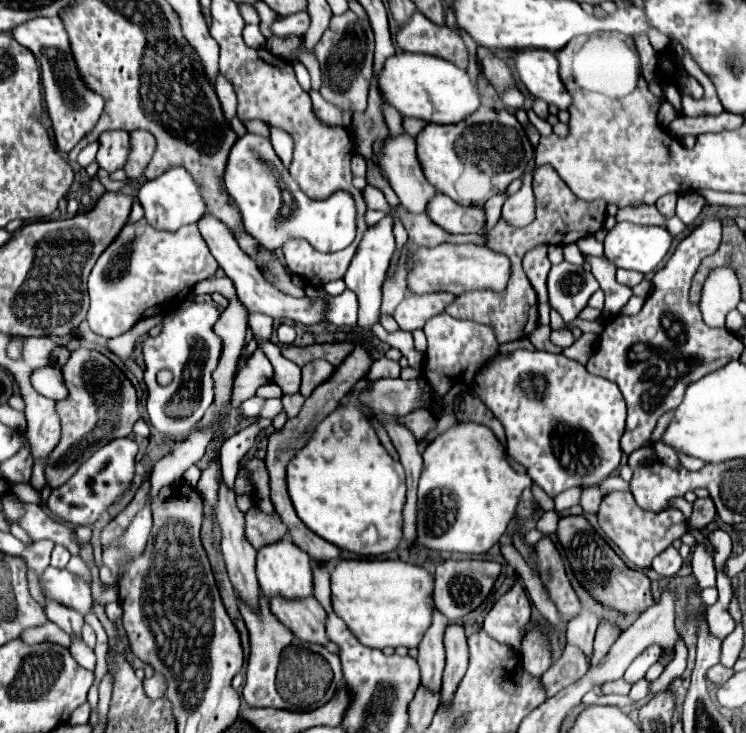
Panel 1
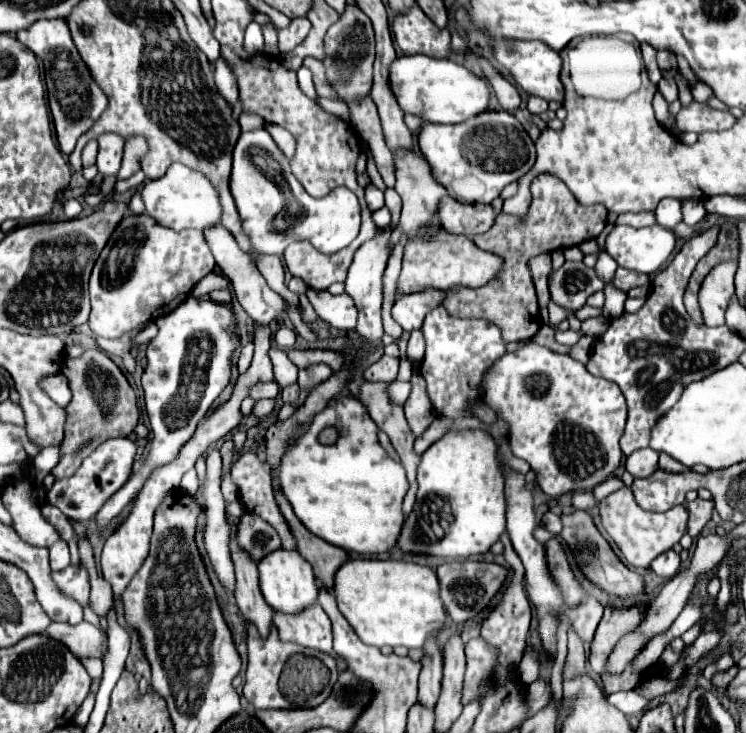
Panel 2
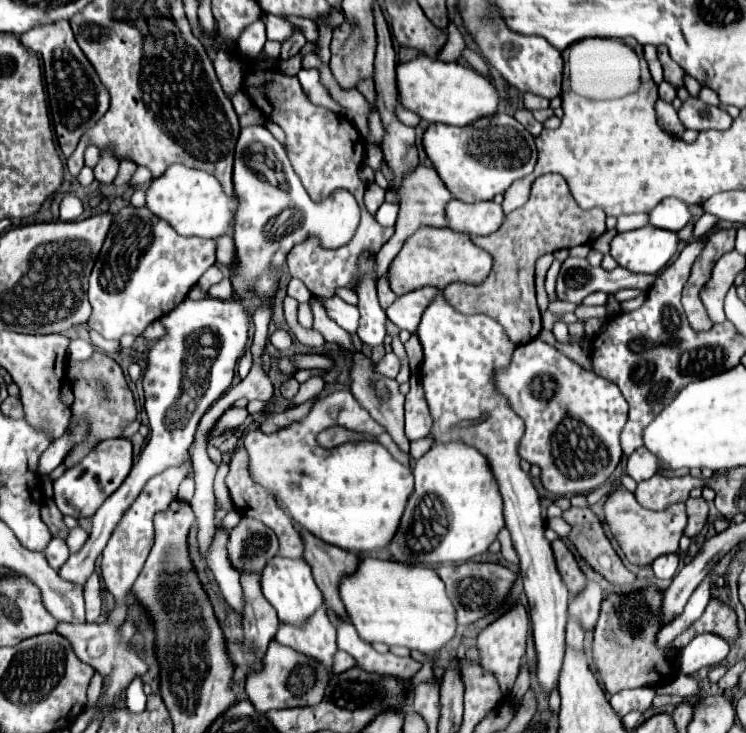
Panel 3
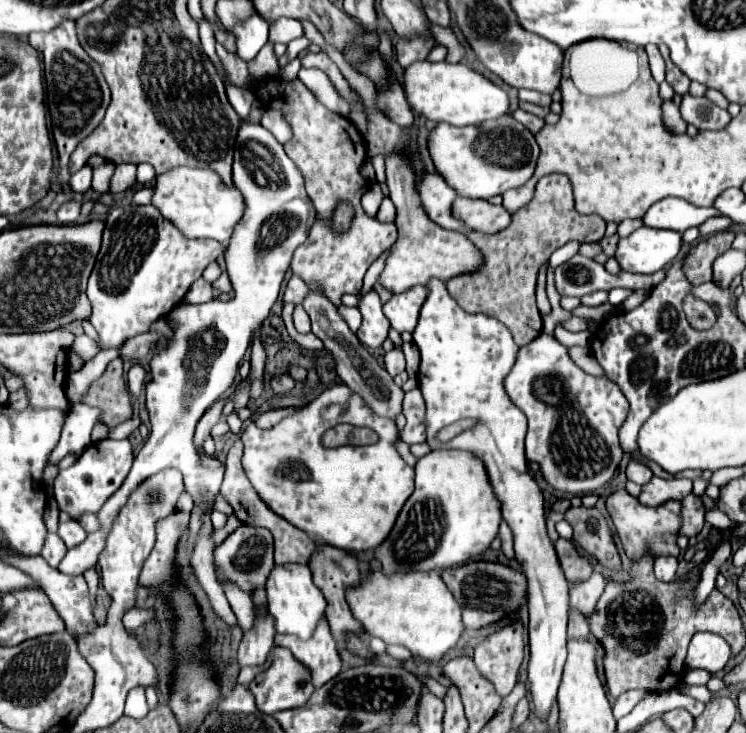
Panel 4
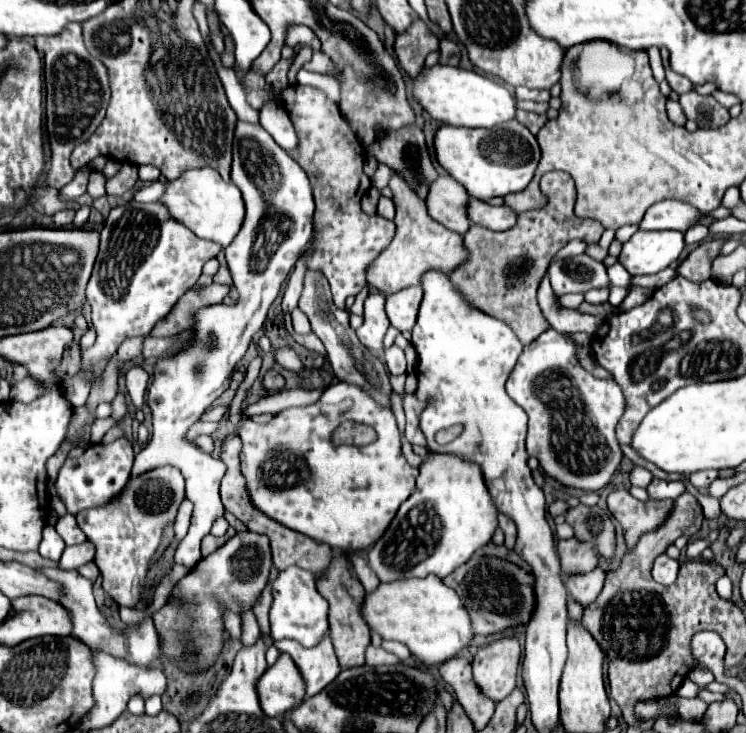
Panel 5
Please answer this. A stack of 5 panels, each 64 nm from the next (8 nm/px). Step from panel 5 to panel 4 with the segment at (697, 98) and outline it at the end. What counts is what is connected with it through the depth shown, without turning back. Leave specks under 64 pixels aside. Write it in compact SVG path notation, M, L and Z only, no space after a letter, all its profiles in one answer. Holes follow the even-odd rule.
M690 94L682 96L680 104L682 118L688 124L694 124L698 130L720 130L730 122L730 114L722 108L718 108L714 102Z

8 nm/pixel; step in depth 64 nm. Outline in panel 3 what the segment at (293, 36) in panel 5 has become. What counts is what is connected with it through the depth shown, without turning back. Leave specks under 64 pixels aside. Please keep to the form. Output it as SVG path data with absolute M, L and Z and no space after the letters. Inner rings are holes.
M262 14L262 20L264 20L266 30L268 30L268 40L284 42L284 40L288 40L288 38L296 32L296 24L292 24L292 22L286 20L286 18Z

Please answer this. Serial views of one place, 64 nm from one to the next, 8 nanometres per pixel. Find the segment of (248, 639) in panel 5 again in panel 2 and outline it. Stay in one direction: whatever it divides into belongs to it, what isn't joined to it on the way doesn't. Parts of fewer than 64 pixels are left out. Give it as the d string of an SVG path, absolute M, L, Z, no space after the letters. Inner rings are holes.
M218 450L207 452L206 488L204 496L208 502L208 526L204 534L206 552L210 564L220 580L220 584L234 594L236 590L236 576L234 564L230 556L230 524L226 522L224 514L224 496L221 492L222 457Z

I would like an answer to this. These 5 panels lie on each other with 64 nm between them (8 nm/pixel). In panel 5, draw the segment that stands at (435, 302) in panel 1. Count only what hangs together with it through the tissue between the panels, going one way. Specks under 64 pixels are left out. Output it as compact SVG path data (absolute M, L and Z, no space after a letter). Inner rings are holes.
M410 286L410 288L404 288L396 294L386 296L386 314L388 314L390 324L394 328L398 328L400 332L412 330L416 324L420 300L422 300L420 286Z

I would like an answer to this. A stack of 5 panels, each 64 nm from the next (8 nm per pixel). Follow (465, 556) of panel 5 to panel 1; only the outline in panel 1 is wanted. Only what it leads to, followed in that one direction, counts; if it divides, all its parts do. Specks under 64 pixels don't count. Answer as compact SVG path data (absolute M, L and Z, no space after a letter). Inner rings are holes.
M458 422L454 428L432 440L422 452L424 468L418 486L418 520L414 546L428 548L434 552L452 554L484 554L488 552L508 528L518 498L526 486L533 484L527 474L516 474L504 458L504 446L498 442L494 432L482 424Z

